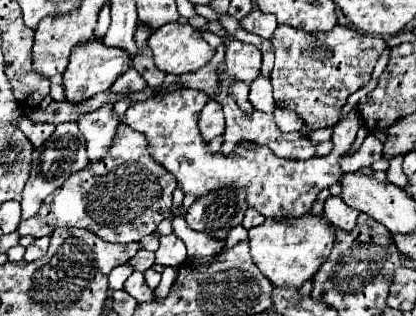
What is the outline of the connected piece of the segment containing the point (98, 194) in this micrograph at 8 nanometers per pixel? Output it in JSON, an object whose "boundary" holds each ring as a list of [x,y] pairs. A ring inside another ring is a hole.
{"boundary":[[[121,123],[109,155],[101,163],[89,163],[85,169],[69,175],[63,187],[45,199],[37,215],[19,223],[19,233],[43,237],[51,235],[57,227],[83,227],[109,243],[139,241],[165,219],[175,187],[177,181],[173,175],[147,153],[145,135]]]}

